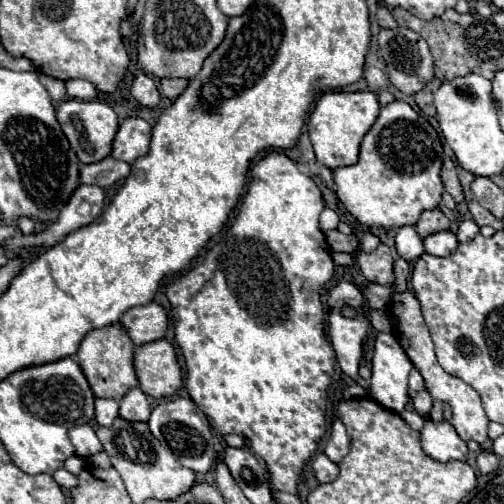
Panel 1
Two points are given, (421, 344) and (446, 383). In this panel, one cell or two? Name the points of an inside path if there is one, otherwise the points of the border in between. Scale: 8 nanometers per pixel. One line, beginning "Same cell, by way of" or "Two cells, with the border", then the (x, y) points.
Same cell, by way of (429, 375)

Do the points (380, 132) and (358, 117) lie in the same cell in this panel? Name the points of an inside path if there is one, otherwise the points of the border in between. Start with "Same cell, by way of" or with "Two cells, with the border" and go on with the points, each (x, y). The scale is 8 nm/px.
Two cells, with the border (333, 171), (340, 166), (351, 166), (358, 161), (362, 140), (368, 133), (368, 130), (376, 123), (381, 107)

